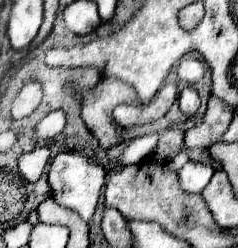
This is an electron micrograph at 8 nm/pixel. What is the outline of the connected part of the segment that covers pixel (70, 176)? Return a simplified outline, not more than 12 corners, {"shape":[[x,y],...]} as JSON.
{"shape":[[58,154],[48,168],[54,200],[90,222],[104,168]]}

